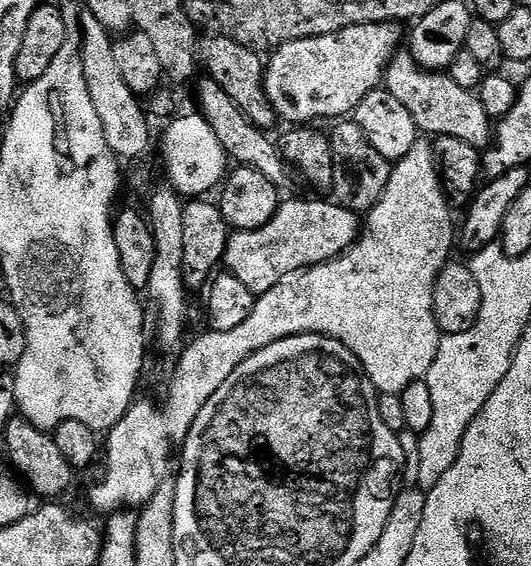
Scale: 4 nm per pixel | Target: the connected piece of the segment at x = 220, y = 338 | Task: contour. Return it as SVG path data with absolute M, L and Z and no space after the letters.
M418 139L414 143L414 147L410 151L410 155L406 155L401 161L395 162L390 175L390 183L386 183L386 191L382 191L382 195L376 200L375 205L368 210L366 220L363 222L360 237L355 245L352 245L340 257L330 259L321 265L315 265L309 269L299 269L298 271L290 271L286 275L286 279L282 279L278 283L274 283L274 287L270 287L270 291L259 294L254 303L254 311L250 311L250 316L238 327L234 327L234 331L207 331L201 337L196 337L185 344L182 352L179 354L180 362L176 365L176 370L172 373L172 382L168 385L168 398L164 401L164 413L160 413L160 409L156 405L151 405L143 399L137 400L128 409L127 415L120 420L112 429L106 433L106 457L108 453L108 467L105 469L104 482L101 485L93 487L88 497L92 500L92 505L98 512L103 515L111 515L121 511L132 511L137 507L143 507L148 504L152 494L158 491L158 487L163 481L169 480L174 473L174 457L172 461L172 452L177 452L178 447L183 446L185 439L188 437L190 427L194 423L194 419L198 419L198 415L202 411L202 407L206 407L206 403L214 391L218 391L218 387L222 387L222 383L226 383L226 379L230 379L230 375L242 363L246 363L246 359L250 359L250 355L254 355L258 351L262 351L262 347L270 347L270 343L278 343L287 337L297 337L298 335L306 335L307 333L317 333L323 337L332 337L338 343L342 343L353 353L362 363L362 367L366 371L366 375L374 383L377 394L397 393L399 394L406 387L410 387L410 383L415 381L423 381L427 378L430 367L434 363L434 359L440 350L441 331L436 322L436 281L440 277L445 265L449 264L452 253L452 245L454 249L454 225L452 229L452 213L453 206L449 205L448 197L444 193L444 186L440 183L440 170L436 168L436 151L433 142L428 139Z

